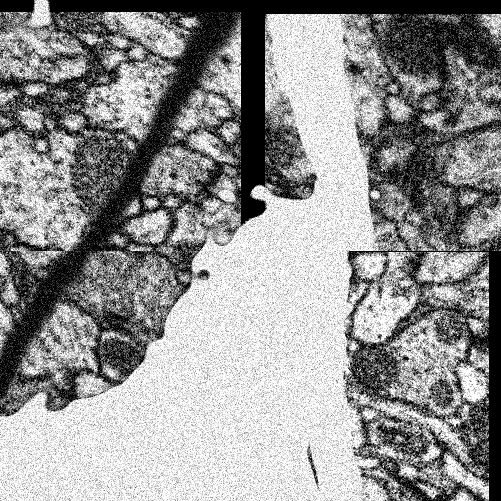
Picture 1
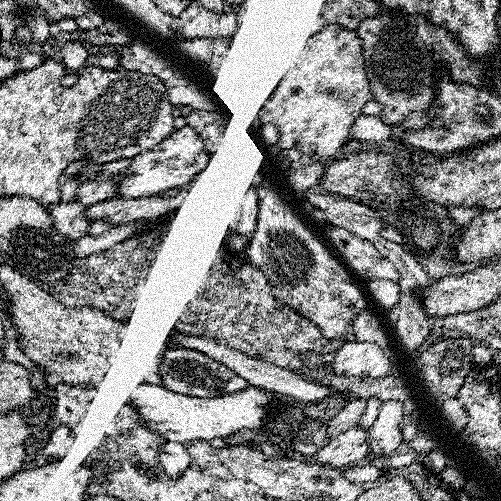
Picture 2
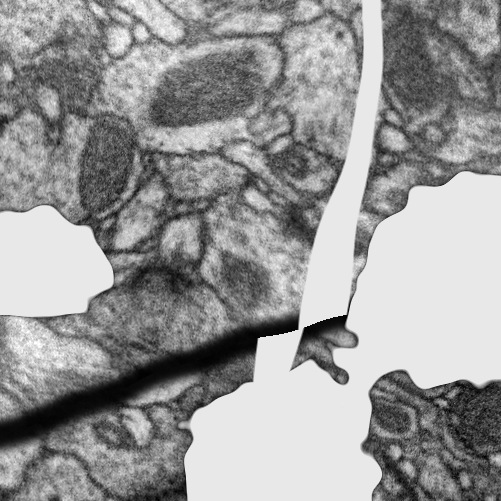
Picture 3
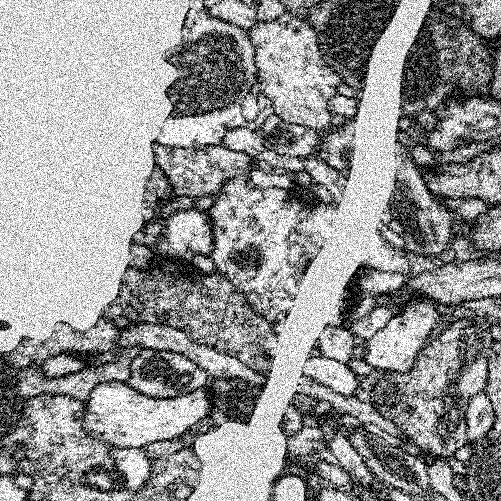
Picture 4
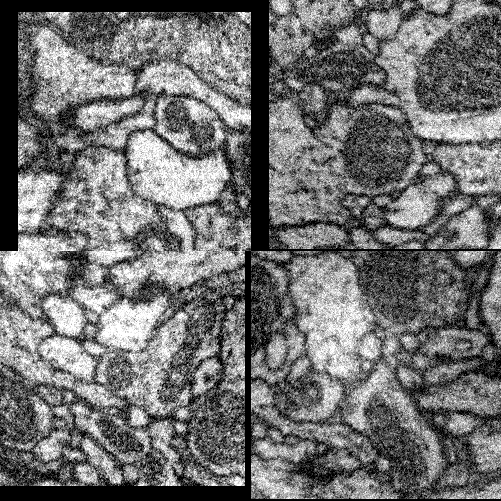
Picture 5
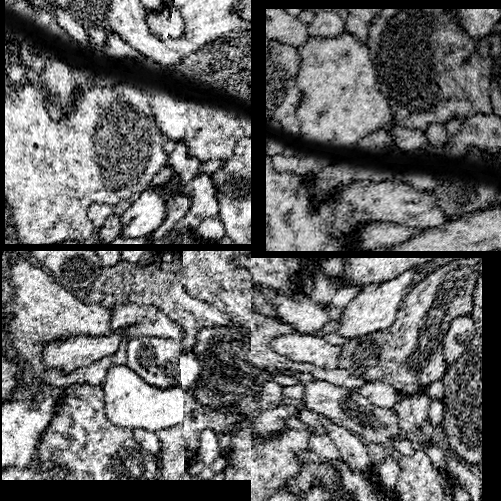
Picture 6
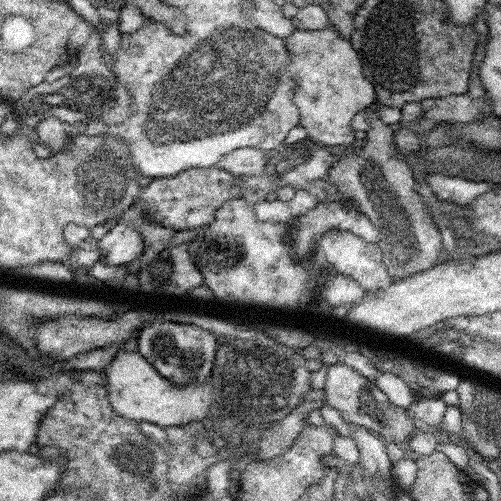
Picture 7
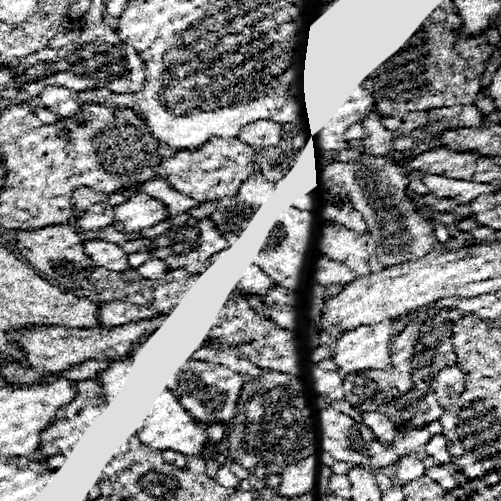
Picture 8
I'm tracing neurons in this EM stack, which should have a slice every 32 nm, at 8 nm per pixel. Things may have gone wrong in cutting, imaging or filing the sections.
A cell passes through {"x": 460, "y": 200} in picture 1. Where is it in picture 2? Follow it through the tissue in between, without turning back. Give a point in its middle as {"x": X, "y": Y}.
{"x": 462, "y": 217}

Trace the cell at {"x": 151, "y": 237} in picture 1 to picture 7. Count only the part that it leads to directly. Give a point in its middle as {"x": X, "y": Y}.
{"x": 168, "y": 279}

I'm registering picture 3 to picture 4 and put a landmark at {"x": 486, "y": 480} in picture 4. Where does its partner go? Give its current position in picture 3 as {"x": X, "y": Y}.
{"x": 470, "y": 415}

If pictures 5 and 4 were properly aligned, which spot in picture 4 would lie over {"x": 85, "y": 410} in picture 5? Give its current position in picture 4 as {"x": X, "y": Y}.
{"x": 341, "y": 418}

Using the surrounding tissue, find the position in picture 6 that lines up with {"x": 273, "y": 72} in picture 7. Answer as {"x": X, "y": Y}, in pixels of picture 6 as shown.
{"x": 284, "y": 82}

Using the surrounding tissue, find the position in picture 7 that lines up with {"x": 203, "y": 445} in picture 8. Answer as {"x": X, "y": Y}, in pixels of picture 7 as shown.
{"x": 180, "y": 415}

